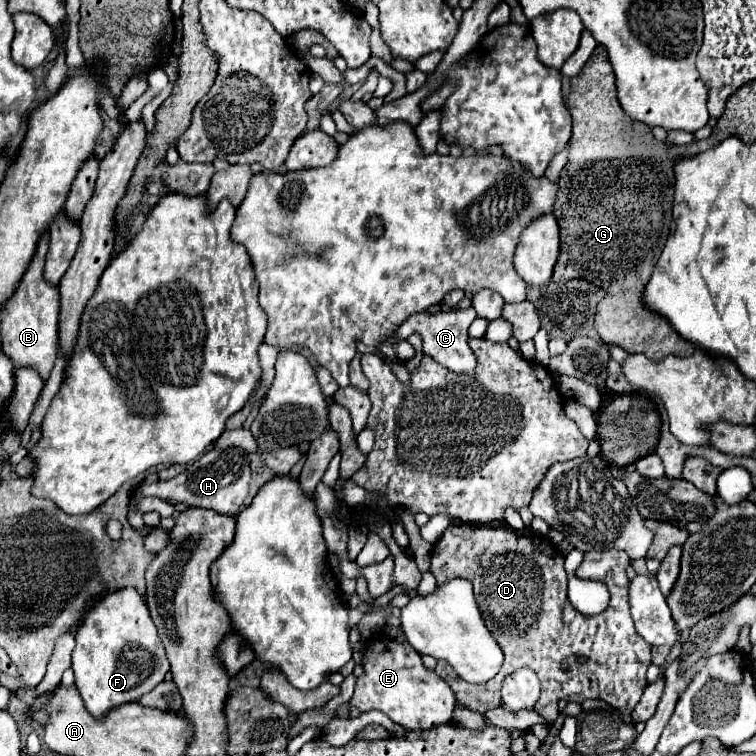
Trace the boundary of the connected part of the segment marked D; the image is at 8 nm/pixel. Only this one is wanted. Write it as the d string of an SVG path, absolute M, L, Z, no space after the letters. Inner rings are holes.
M451 523L445 529L445 533L441 535L441 539L433 545L431 571L437 579L437 583L443 583L443 581L449 581L455 577L461 577L461 579L467 579L473 583L475 599L477 599L479 611L485 619L485 625L489 627L493 637L497 637L497 643L501 645L501 649L505 653L505 663L503 663L501 671L493 679L489 679L487 683L481 683L481 685L465 683L457 677L457 673L453 673L453 667L449 663L445 663L445 661L437 663L435 673L441 679L445 679L447 685L453 689L453 693L457 697L457 705L477 711L477 713L485 713L489 709L499 707L499 699L501 699L499 691L501 691L503 679L507 675L511 675L513 671L517 671L519 667L529 667L537 673L537 677L541 681L541 699L535 705L535 711L549 721L555 721L559 715L559 709L557 709L559 699L575 701L575 703L583 703L585 699L603 699L605 703L613 705L615 709L619 709L625 715L629 715L633 711L633 707L637 705L637 701L643 695L643 689L647 687L645 671L651 663L651 645L645 643L637 635L631 613L629 613L627 565L631 561L619 549L585 553L583 563L577 567L577 577L605 583L609 589L609 595L611 595L609 607L605 609L605 613L599 613L597 617L585 617L585 615L577 613L573 609L573 605L569 603L567 571L565 571L563 563L565 563L565 557L561 553L557 553L557 547L547 537L523 535L523 533L517 533L503 525L491 527L491 525ZM579 653L587 657L587 663L583 663L583 665L577 663Z

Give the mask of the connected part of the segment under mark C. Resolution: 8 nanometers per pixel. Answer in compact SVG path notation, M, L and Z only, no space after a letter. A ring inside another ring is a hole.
M473 307L467 309L453 309L449 313L415 313L411 315L399 329L397 329L397 337L399 339L407 339L411 333L419 333L423 337L423 351L429 353L437 363L441 363L447 369L453 371L473 371L473 367L477 365L475 355L467 343L469 335L467 329L473 323L473 319L477 317Z

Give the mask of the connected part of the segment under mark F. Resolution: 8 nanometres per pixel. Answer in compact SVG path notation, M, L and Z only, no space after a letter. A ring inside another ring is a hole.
M135 587L105 593L81 619L75 629L73 671L75 687L93 717L105 715L111 707L137 701L155 689L169 671L169 659L157 635L143 595Z

